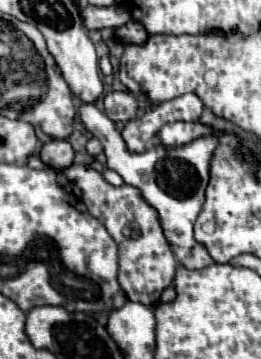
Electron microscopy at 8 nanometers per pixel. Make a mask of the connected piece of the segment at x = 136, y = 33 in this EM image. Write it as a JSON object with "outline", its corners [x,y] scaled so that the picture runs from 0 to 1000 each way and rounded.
{"outline":[[[494,58],[487,70],[471,70],[441,86],[441,103],[471,120],[533,120],[540,125],[540,114],[563,114],[571,97],[556,92],[556,81],[540,81],[540,70],[525,70],[525,58]]]}

